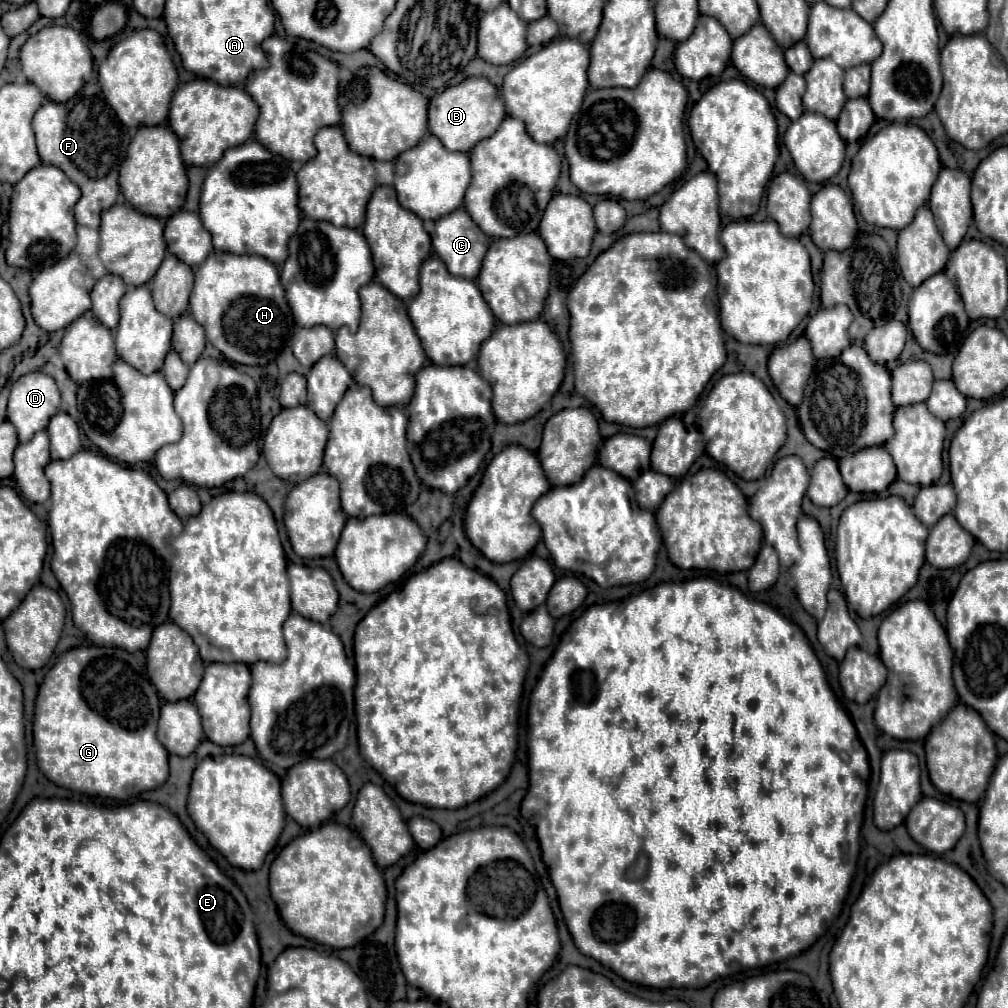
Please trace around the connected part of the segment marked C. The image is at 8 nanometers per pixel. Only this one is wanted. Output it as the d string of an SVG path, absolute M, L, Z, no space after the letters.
M464 207L434 221L432 249L446 263L448 271L452 271L452 275L456 275L456 277L474 279L478 275L478 271L482 267L482 259L488 249L488 243L490 243L490 239L480 231L480 227L476 227L476 223L472 223L472 219Z

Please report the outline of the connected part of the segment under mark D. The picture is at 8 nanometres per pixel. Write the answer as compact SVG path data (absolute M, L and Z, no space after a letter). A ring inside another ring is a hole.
M42 371L26 373L12 385L8 399L8 421L16 427L20 443L28 443L32 435L36 435L36 431L48 427L50 417L58 411L58 403L60 403L60 391L56 387L56 381Z

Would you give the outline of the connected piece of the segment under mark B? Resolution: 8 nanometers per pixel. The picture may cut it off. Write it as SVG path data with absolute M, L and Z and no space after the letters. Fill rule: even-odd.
M468 77L462 83L448 87L446 91L432 97L428 115L430 115L430 121L428 121L430 133L436 135L448 151L466 153L480 139L486 139L496 131L496 127L506 117L506 109L504 109L504 99L500 91L486 77Z

